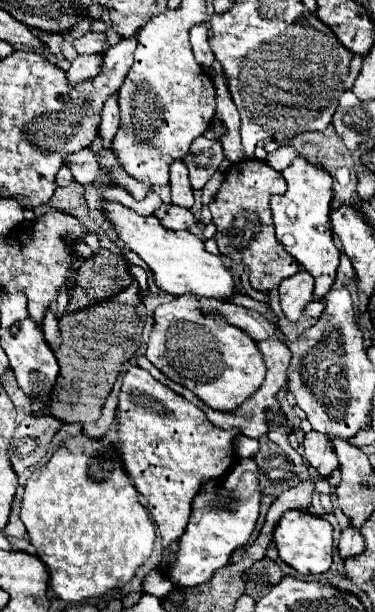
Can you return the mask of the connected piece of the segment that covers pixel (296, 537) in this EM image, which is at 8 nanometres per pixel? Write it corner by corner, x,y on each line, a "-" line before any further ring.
289,510
283,514
273,534
279,558
301,574
323,574
333,562
333,526
307,510

